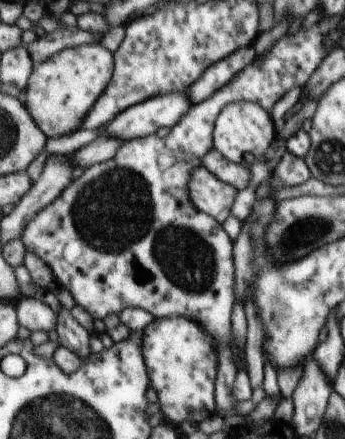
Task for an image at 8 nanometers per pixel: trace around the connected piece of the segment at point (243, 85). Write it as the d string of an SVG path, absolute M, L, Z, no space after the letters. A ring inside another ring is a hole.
M300 28L293 35L285 34L265 55L244 65L225 87L215 91L203 103L192 105L186 115L171 128L170 133L159 139L155 135L125 142L117 157L86 169L53 205L37 214L27 225L23 241L29 251L37 253L53 269L59 283L68 289L76 303L94 319L104 321L111 314L118 316L125 309L146 309L153 317L189 317L205 325L208 333L219 341L220 373L217 375L217 413L223 419L235 415L233 379L237 365L233 359L231 337L231 307L233 307L233 255L231 239L221 223L193 205L189 197L189 175L203 166L205 155L213 149L213 130L216 118L229 103L245 100L259 103L269 111L285 93L294 87L304 87L317 67L328 55L324 36Z

